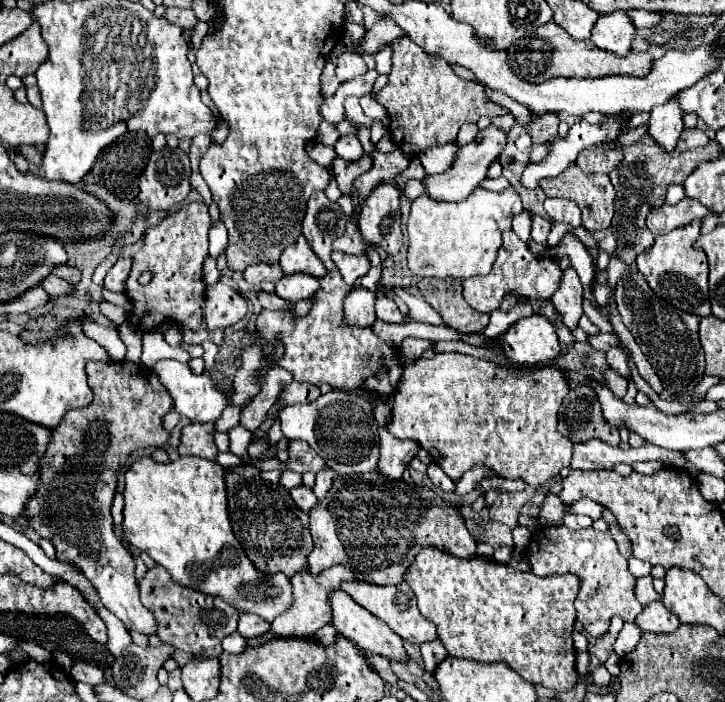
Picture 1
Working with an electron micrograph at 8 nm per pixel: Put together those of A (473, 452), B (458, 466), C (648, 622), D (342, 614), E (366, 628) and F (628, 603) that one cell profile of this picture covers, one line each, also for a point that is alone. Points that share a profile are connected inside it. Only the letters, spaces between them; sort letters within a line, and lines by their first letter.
A B
C
D E
F

